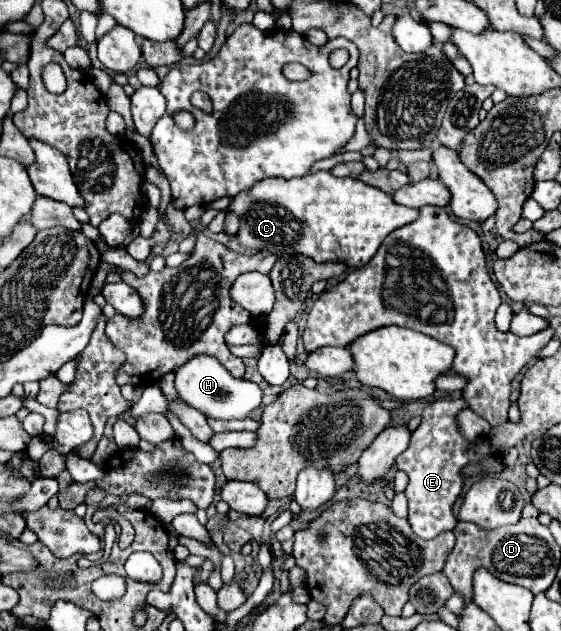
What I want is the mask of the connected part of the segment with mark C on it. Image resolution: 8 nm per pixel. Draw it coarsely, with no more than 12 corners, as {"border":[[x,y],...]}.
{"border":[[330,172],[236,196],[238,240],[370,262],[418,210]]}

